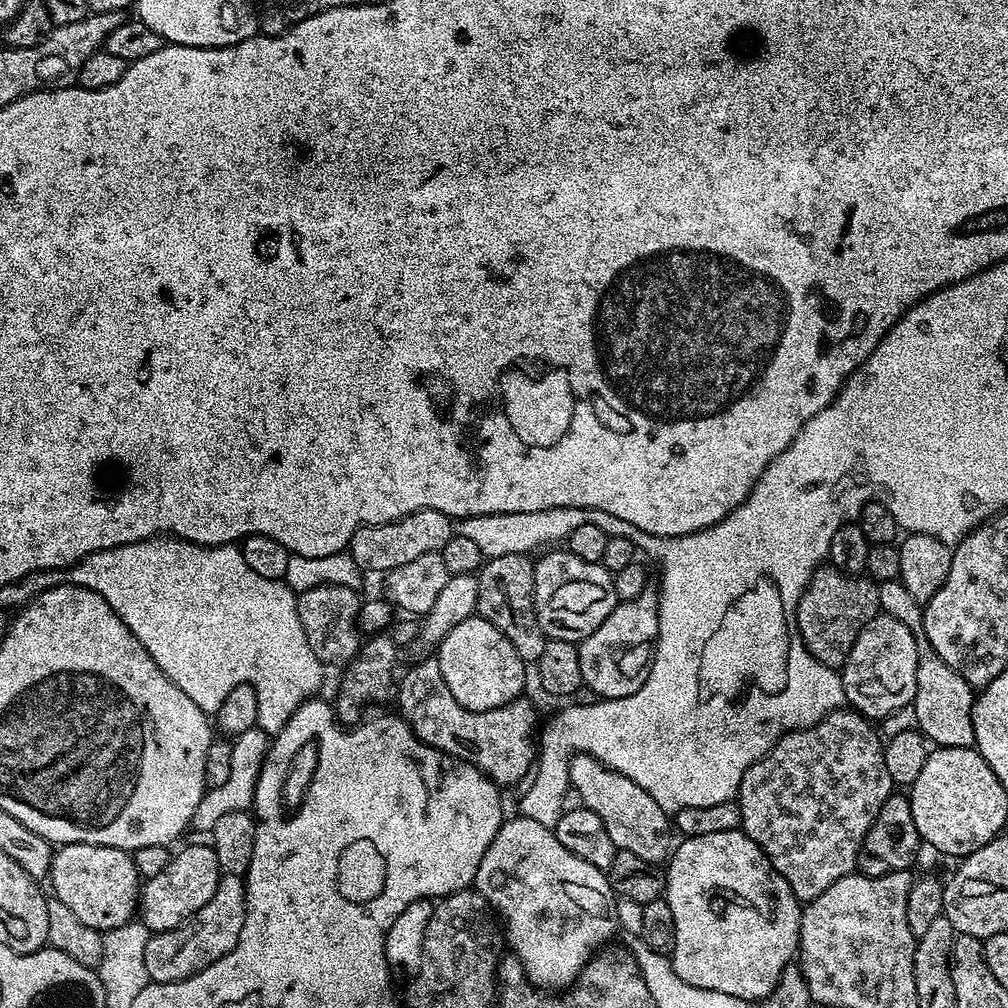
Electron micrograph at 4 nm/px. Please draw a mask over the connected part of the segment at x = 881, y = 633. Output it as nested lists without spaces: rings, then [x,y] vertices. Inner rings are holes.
[[[883,614],[874,617],[858,634],[844,663],[842,679],[845,701],[861,716],[880,722],[915,701],[918,662],[922,651],[916,640],[917,633],[898,622],[898,618]]]

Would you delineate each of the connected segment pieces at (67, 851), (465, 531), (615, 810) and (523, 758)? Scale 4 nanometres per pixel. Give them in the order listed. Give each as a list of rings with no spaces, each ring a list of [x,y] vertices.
[[[61,844],[52,853],[51,880],[55,899],[66,902],[86,926],[117,928],[137,915],[142,881],[125,849],[105,844]]]
[[[550,507],[547,510],[512,511],[506,514],[474,515],[463,517],[456,526],[457,535],[469,538],[476,543],[485,559],[502,557],[505,554],[528,554],[536,546],[550,542],[565,541],[568,536],[584,525],[600,527],[609,537],[627,538],[631,544],[640,549],[640,540],[632,536],[632,532],[640,531],[640,527],[617,518],[606,510],[597,507]]]
[[[577,754],[568,767],[568,783],[580,795],[579,803],[602,818],[602,826],[606,826],[606,834],[610,834],[610,842],[614,842],[617,850],[638,854],[638,858],[653,866],[663,865],[669,859],[670,843],[664,833],[670,828],[669,813],[664,812],[638,782],[604,767],[593,756]]]
[[[436,658],[414,665],[402,676],[398,680],[398,712],[422,743],[442,750],[448,756],[470,762],[498,786],[516,784],[533,771],[538,756],[534,743],[536,708],[528,698],[515,700],[494,710],[466,710],[466,706],[462,706],[458,698],[450,694],[450,686],[446,686],[446,678],[442,678],[440,662]]]

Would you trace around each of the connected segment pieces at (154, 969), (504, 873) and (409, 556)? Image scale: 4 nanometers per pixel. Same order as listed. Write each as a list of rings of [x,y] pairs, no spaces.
[[[221,875],[214,898],[174,930],[149,935],[146,942],[146,974],[153,984],[169,984],[206,970],[218,958],[230,954],[242,934],[245,881],[239,876]]]
[[[519,814],[513,816],[513,820],[512,817],[505,819],[498,834],[494,834],[494,842],[490,842],[486,854],[482,854],[474,888],[488,899],[498,916],[500,911],[508,927],[508,944],[512,947],[509,949],[520,960],[528,981],[541,990],[564,990],[575,985],[576,977],[585,964],[597,950],[603,949],[611,941],[608,939],[612,931],[617,931],[618,921],[612,913],[612,885],[601,869],[590,866],[576,854],[570,854],[570,850],[558,842],[553,829]]]
[[[423,508],[411,512],[401,520],[391,520],[388,524],[369,524],[359,528],[352,536],[350,555],[365,573],[386,574],[392,568],[402,566],[406,562],[414,562],[414,558],[419,558],[421,554],[440,552],[453,535],[453,517],[442,514],[438,510]]]

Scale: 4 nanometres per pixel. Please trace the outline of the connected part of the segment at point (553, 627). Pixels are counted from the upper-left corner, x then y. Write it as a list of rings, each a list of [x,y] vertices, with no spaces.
[[[567,550],[548,552],[534,564],[534,606],[540,629],[550,640],[584,641],[617,606],[616,582],[604,565],[582,562]]]

